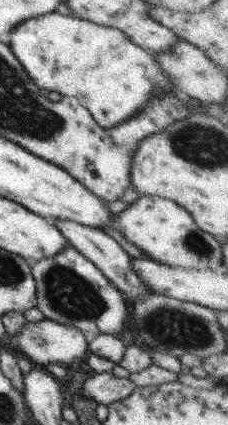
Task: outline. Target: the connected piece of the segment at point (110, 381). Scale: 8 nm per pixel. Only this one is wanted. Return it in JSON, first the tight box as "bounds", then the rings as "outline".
{"bounds":[82,370,136,406],"outline":[[[88,370],[88,376],[82,384],[82,395],[107,406],[130,396],[136,387],[128,377],[117,378],[110,372],[95,373]]]}

